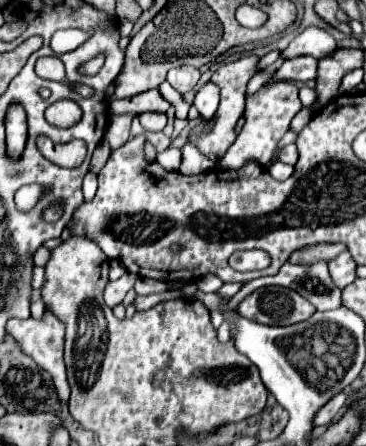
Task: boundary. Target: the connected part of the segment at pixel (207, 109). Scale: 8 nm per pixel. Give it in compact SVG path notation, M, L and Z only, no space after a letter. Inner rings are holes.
M206 81L194 97L194 107L200 111L202 117L212 117L216 113L218 103L220 103L220 89L216 87L216 83Z

